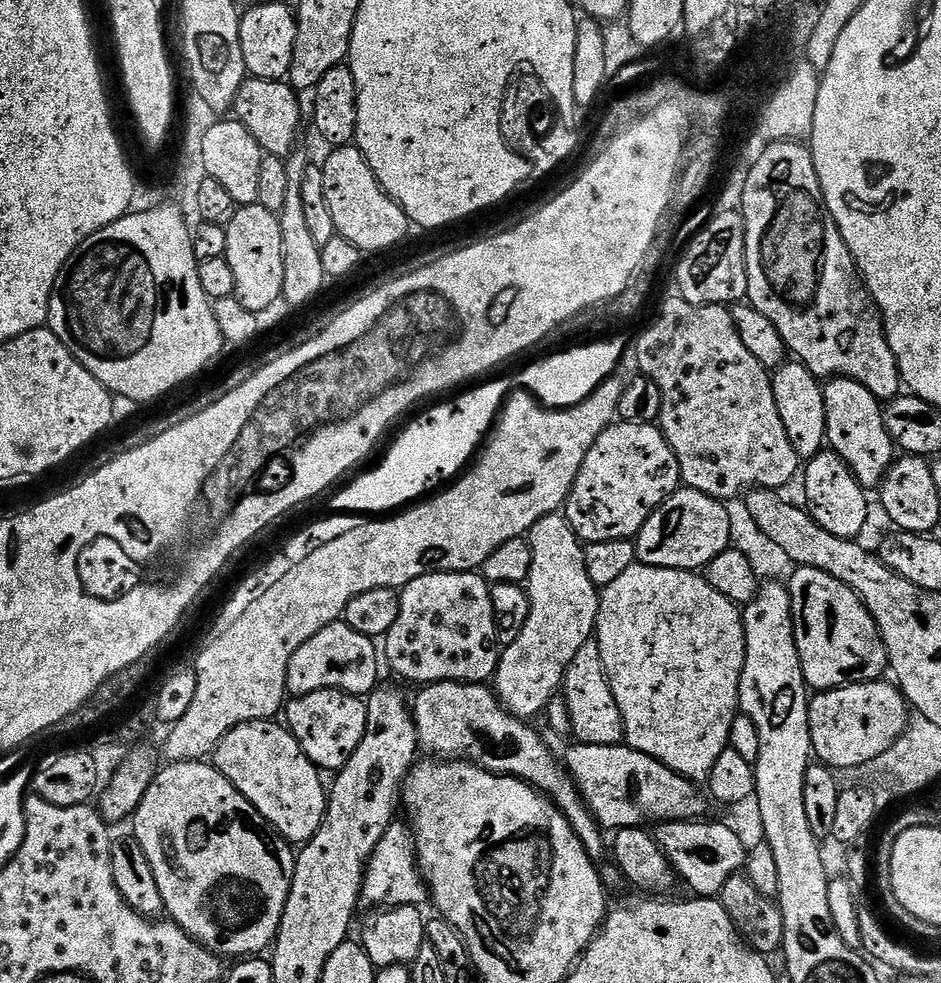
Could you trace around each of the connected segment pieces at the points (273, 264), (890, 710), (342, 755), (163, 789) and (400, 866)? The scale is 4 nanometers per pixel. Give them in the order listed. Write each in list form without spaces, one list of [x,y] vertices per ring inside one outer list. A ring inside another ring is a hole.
[[[246,204],[237,207],[234,218],[226,228],[226,254],[224,260],[230,262],[234,274],[234,297],[246,310],[261,312],[275,308],[284,295],[282,286],[282,226],[279,215],[261,204]]]
[[[883,679],[817,691],[808,702],[808,725],[815,759],[833,770],[848,767],[864,768],[871,765],[872,761],[885,754],[907,730],[909,717],[910,705],[905,700],[903,692],[899,687],[885,684]]]
[[[337,688],[314,690],[305,696],[292,696],[282,709],[282,720],[306,758],[325,773],[335,774],[350,762],[362,734],[366,734],[368,706],[361,697]]]
[[[204,760],[165,763],[130,817],[131,824],[131,835],[154,870],[164,911],[173,924],[221,958],[256,958],[275,945],[286,898],[290,898],[297,853],[215,764]]]
[[[393,822],[386,830],[382,842],[374,850],[364,871],[361,901],[373,909],[397,908],[398,906],[424,906],[430,900],[428,881],[416,859],[414,837],[407,823]]]

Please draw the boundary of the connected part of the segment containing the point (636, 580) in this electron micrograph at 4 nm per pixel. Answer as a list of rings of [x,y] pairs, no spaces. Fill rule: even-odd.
[[[639,562],[600,592],[594,638],[618,702],[629,748],[650,754],[693,782],[707,781],[714,762],[730,747],[730,730],[740,707],[740,675],[746,662],[741,609],[718,594],[703,575],[683,568],[655,568]]]

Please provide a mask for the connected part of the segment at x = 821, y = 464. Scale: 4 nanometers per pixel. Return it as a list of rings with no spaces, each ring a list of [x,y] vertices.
[[[831,450],[820,452],[803,465],[802,480],[803,476],[804,496],[808,499],[806,511],[812,515],[814,522],[838,538],[856,540],[868,524],[869,493],[860,485],[858,478],[854,478],[844,459]]]

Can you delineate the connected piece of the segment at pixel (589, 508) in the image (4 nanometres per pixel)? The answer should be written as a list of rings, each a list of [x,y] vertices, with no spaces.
[[[614,423],[601,434],[598,442],[594,442],[594,446],[590,446],[578,470],[572,493],[566,501],[568,525],[576,531],[581,541],[590,544],[632,540],[642,530],[654,509],[671,498],[681,484],[680,467],[674,450],[656,424]]]

